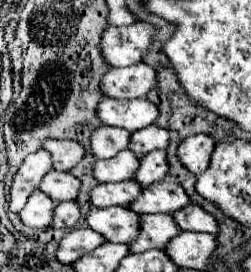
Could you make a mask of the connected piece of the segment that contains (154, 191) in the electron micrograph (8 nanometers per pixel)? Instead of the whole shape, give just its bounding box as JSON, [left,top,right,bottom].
[127,180,189,214]

